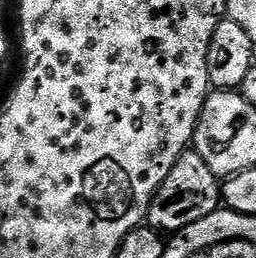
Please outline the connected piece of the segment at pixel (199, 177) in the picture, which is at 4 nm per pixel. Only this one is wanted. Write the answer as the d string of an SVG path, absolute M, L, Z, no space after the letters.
M196 151L182 153L149 203L148 228L172 235L193 223L195 219L203 219L203 215L211 215L211 211L222 208L221 186L222 182Z

